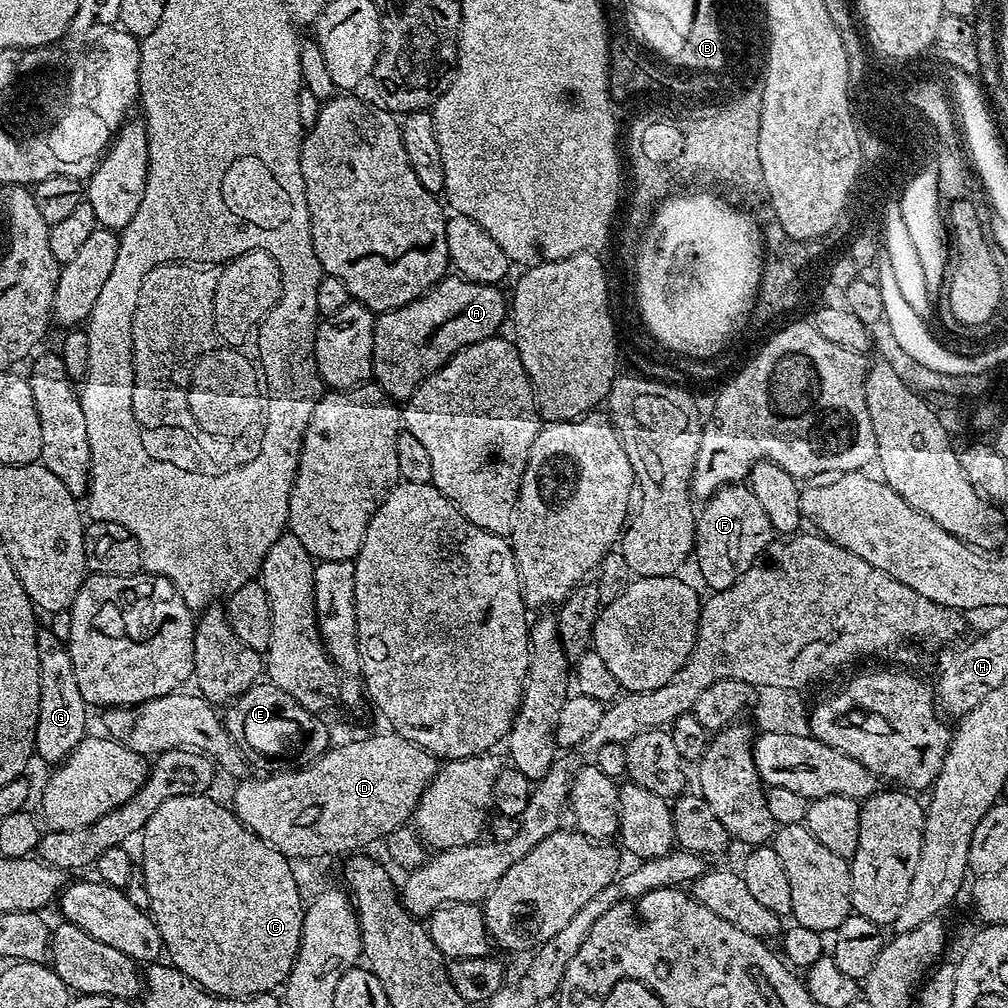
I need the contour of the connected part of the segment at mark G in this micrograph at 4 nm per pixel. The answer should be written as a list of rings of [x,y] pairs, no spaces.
[[[48,626],[41,627],[37,631],[36,641],[38,642],[40,701],[34,752],[37,757],[41,756],[48,766],[55,766],[74,751],[78,742],[84,740],[89,731],[90,705],[82,698],[82,690],[78,690],[78,677],[74,674],[74,662],[70,662],[67,643],[55,636]]]

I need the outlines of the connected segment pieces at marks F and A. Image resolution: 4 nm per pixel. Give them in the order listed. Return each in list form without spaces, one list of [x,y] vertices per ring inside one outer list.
[[[737,482],[719,488],[713,496],[708,497],[696,518],[694,561],[701,578],[709,584],[712,592],[734,586],[734,582],[738,582],[738,578],[742,578],[742,574],[746,574],[746,570],[750,570],[765,555],[766,549],[773,543],[772,536],[774,529],[770,518],[766,516],[766,510],[762,510],[751,487]]]
[[[459,274],[445,275],[424,296],[418,297],[401,308],[389,312],[381,312],[376,316],[374,325],[374,354],[372,355],[371,379],[379,384],[386,395],[397,402],[407,402],[454,354],[458,354],[466,346],[474,342],[488,340],[501,331],[500,327],[506,324],[506,296],[500,293],[501,289],[495,284],[479,284],[465,280]]]

